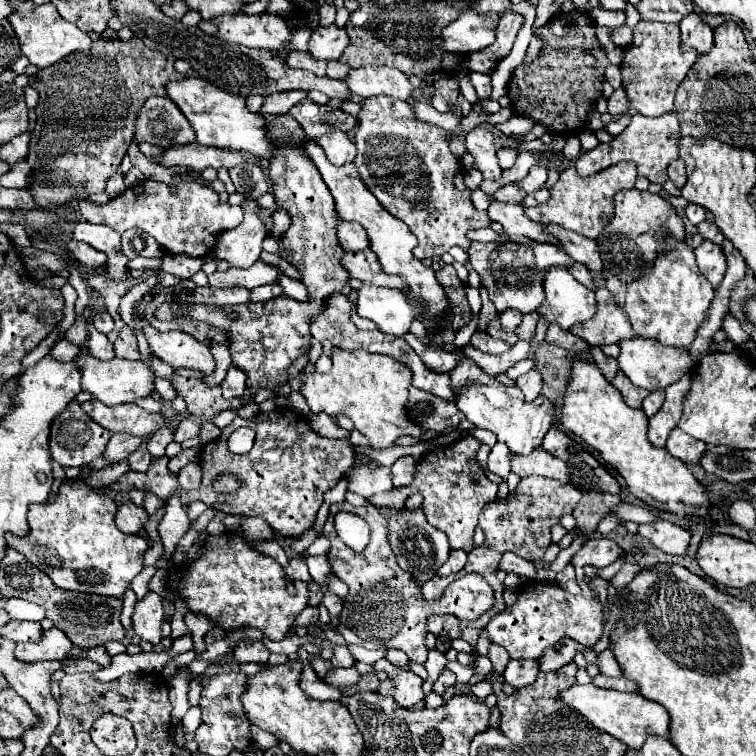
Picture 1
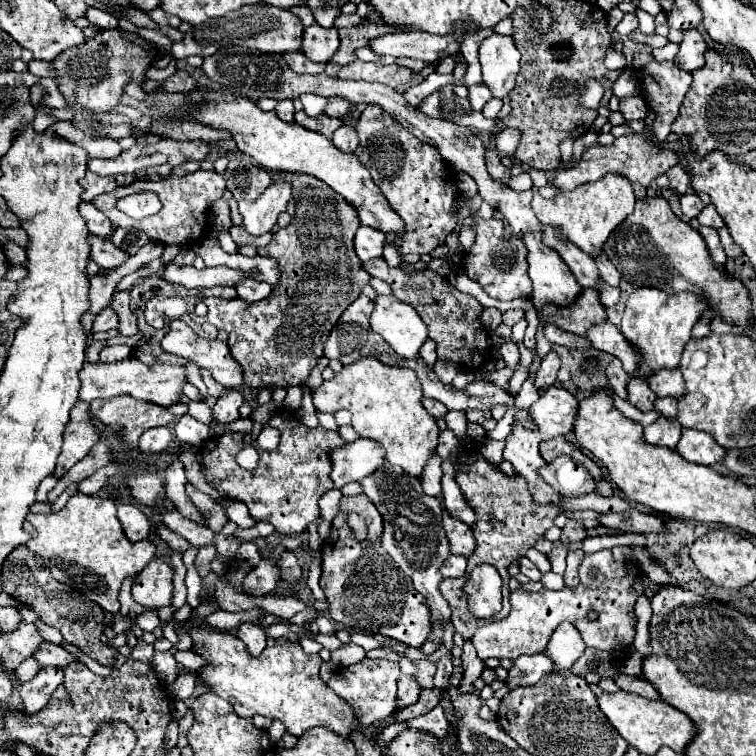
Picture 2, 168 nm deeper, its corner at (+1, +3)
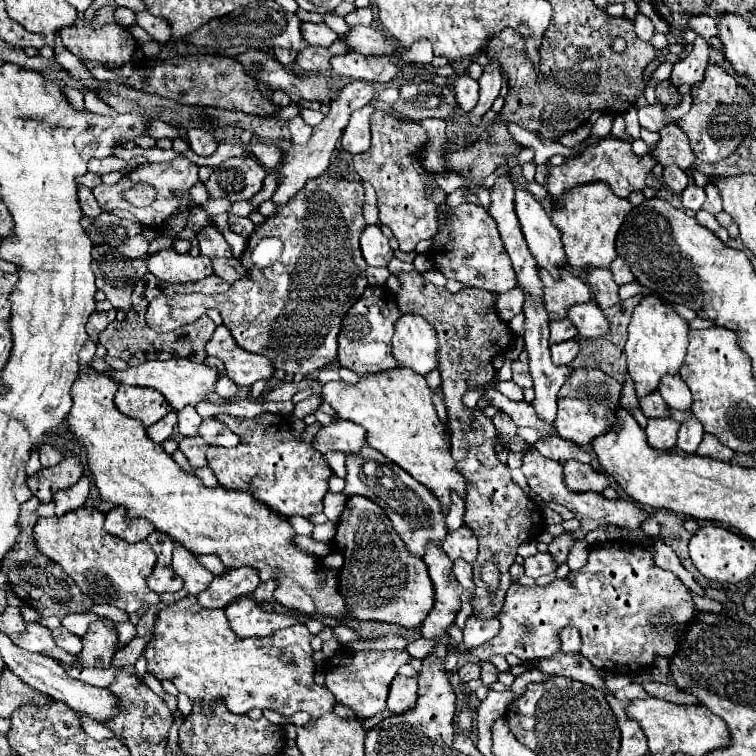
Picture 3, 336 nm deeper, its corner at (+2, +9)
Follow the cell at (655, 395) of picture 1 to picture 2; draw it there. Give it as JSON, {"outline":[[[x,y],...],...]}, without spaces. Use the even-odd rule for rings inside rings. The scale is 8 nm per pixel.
{"outline":[[[657,398],[655,410],[659,410],[669,420],[677,420],[677,400],[675,398]]]}

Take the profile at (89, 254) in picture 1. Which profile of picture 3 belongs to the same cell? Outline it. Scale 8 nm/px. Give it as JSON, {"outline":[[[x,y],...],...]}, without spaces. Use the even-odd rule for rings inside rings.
{"outline":[[[140,234],[140,236],[134,236],[134,238],[128,238],[126,242],[122,242],[118,246],[118,252],[124,254],[126,258],[144,258],[146,256],[146,250],[148,250],[148,242],[146,238]]]}

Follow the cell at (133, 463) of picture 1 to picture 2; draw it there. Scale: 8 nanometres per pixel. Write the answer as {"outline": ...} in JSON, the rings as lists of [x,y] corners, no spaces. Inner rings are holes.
{"outline":[[[165,426],[151,428],[139,438],[139,450],[143,454],[155,454],[167,450],[167,446],[173,442],[173,432]]]}

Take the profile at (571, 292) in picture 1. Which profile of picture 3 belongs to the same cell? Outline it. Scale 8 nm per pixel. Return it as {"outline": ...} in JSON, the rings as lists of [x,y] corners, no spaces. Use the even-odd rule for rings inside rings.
{"outline":[[[522,186],[520,190],[516,190],[516,214],[520,218],[520,226],[528,250],[536,260],[536,266],[550,272],[554,280],[560,278],[560,272],[568,268],[564,246],[560,240],[560,230],[552,226],[540,202]]]}

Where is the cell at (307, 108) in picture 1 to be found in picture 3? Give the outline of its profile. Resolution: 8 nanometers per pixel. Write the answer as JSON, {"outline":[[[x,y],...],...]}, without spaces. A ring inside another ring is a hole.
{"outline":[[[302,108],[300,110],[300,116],[304,118],[304,122],[308,124],[308,126],[318,126],[322,120],[324,120],[324,114],[320,112],[320,110],[310,110],[310,108]]]}

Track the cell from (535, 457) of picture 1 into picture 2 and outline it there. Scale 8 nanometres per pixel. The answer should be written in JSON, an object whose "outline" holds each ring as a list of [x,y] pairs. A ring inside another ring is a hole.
{"outline":[[[559,456],[557,460],[545,464],[539,472],[543,480],[563,496],[583,496],[595,492],[597,488],[597,480],[589,476],[587,468],[569,456]]]}

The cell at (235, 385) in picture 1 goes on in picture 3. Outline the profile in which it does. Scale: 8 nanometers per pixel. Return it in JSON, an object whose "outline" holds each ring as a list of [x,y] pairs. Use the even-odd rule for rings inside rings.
{"outline":[[[216,416],[204,418],[202,424],[200,424],[198,434],[200,434],[208,444],[226,446],[226,448],[236,446],[236,444],[240,442],[240,438],[238,438],[234,432],[230,432],[230,428],[228,428],[222,420],[218,420]]]}

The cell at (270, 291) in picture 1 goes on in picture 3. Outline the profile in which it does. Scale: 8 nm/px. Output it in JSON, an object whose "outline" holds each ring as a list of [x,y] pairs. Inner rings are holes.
{"outline":[[[216,258],[212,264],[214,264],[214,274],[228,280],[228,282],[250,278],[248,268],[244,268],[242,262],[236,258]]]}

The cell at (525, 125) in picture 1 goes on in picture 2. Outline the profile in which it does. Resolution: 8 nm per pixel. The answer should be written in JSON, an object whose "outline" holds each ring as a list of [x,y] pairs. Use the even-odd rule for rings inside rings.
{"outline":[[[451,84],[429,94],[421,102],[421,110],[431,118],[449,120],[449,122],[455,122],[459,126],[477,128],[477,130],[483,130],[483,132],[489,132],[489,128],[493,128],[499,122],[499,120],[485,120],[485,116],[481,112],[471,110],[467,98],[459,98],[459,96],[453,94]]]}

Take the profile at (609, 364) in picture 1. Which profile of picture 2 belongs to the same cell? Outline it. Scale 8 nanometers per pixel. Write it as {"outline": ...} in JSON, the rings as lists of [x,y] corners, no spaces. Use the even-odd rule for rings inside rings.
{"outline":[[[615,358],[609,368],[607,368],[607,378],[609,378],[609,386],[623,398],[627,400],[627,384],[629,384],[629,374],[623,370],[621,362]]]}

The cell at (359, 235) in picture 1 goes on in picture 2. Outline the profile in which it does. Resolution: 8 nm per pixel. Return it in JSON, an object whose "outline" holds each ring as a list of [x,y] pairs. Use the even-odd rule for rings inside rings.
{"outline":[[[361,226],[355,234],[355,252],[363,262],[369,262],[373,258],[383,258],[385,248],[385,234],[377,228],[365,228]]]}

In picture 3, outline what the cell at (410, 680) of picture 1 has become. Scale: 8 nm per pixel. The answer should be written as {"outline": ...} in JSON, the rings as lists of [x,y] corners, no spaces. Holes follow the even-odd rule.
{"outline":[[[396,676],[390,686],[388,694],[388,710],[394,714],[406,712],[416,704],[418,698],[418,684],[416,678],[406,678],[406,676]]]}

